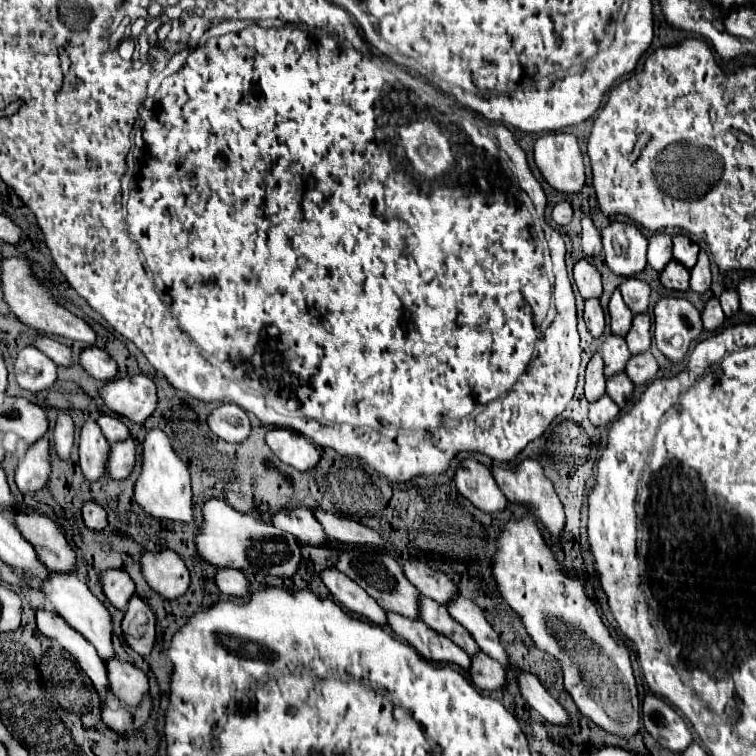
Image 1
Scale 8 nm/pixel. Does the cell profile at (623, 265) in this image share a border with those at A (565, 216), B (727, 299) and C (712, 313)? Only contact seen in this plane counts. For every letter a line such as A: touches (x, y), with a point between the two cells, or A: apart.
A: apart
B: apart
C: apart

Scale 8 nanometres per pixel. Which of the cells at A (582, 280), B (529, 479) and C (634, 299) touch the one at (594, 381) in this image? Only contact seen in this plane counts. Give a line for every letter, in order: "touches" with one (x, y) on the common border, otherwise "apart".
A: apart
B: apart
C: apart

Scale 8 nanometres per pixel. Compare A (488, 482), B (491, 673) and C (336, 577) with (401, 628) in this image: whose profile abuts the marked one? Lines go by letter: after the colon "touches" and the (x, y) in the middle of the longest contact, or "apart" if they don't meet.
A: apart
B: touches (471, 665)
C: touches (387, 620)

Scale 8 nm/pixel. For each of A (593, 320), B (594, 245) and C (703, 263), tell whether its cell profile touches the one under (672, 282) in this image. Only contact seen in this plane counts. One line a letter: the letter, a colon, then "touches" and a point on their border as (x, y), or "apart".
A: apart
B: apart
C: touches (688, 281)

